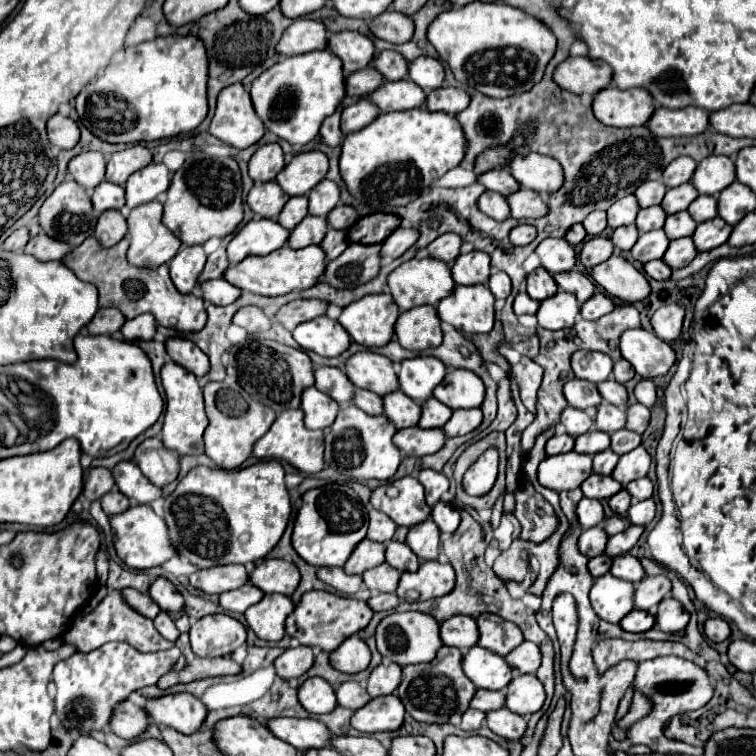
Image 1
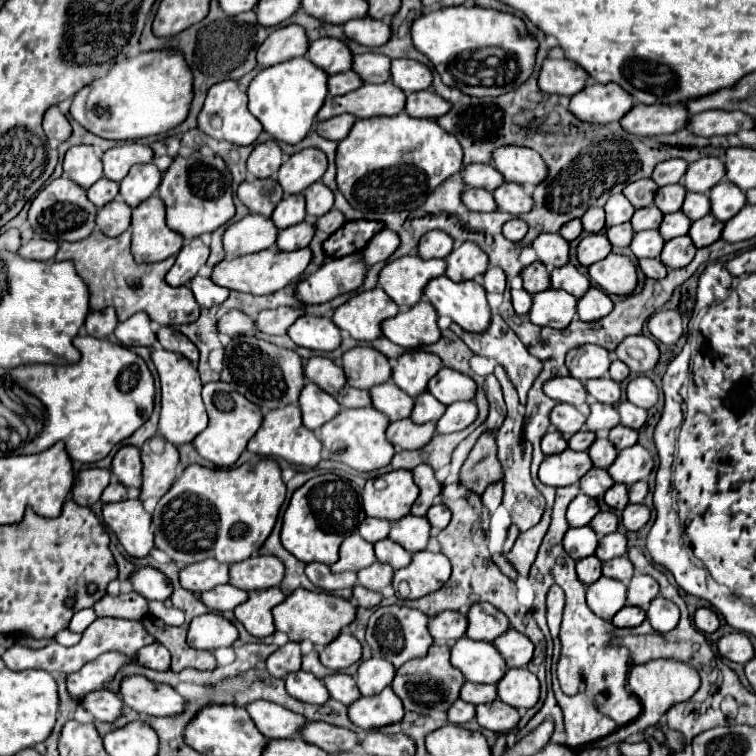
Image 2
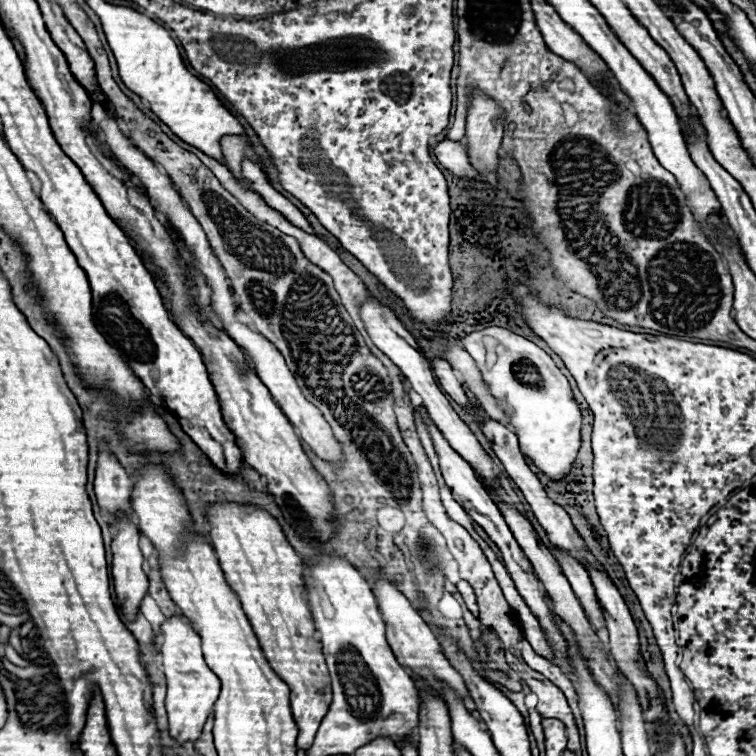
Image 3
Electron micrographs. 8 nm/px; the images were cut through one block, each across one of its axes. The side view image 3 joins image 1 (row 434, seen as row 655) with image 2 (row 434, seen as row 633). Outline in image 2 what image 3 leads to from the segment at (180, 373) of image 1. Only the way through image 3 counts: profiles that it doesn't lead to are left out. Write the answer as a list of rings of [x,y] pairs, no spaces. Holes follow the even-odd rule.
[[[154,346],[154,350],[152,350],[152,362],[154,362],[156,370],[158,370],[160,388],[162,388],[162,402],[160,402],[162,410],[160,410],[158,430],[174,446],[184,444],[184,442],[192,442],[194,436],[200,434],[206,428],[206,424],[208,424],[206,408],[204,408],[202,398],[200,398],[202,384],[200,384],[198,370],[182,354],[168,352],[168,350],[160,348],[160,346]]]

